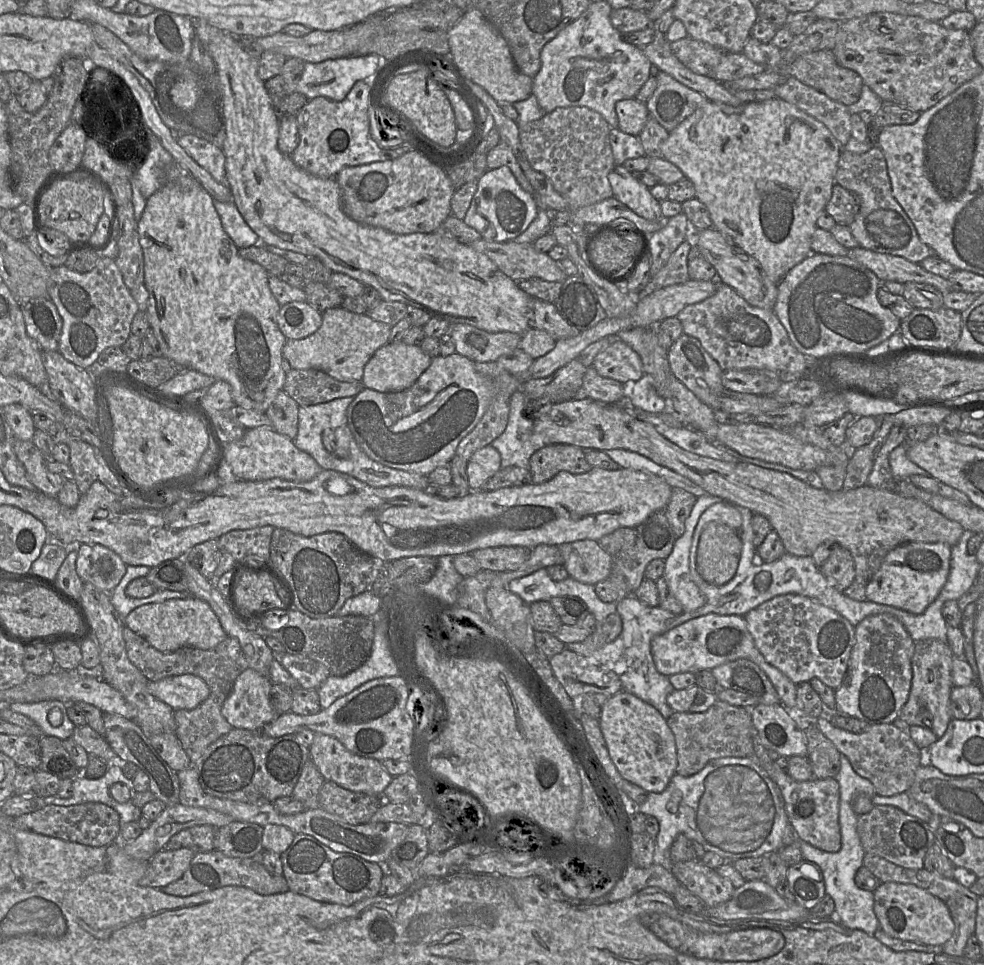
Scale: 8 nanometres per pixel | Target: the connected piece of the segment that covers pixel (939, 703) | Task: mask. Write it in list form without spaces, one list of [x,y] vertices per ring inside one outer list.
[[[924,639],[915,642],[911,658],[912,680],[910,693],[898,716],[910,726],[915,725],[930,729],[938,740],[943,737],[949,722],[952,720],[950,693],[954,687],[952,681],[954,657],[947,641]]]

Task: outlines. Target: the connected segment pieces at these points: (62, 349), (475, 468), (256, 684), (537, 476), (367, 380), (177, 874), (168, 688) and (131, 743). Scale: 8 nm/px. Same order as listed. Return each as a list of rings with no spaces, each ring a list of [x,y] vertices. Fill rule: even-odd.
[[[103,257],[90,272],[78,273],[65,265],[50,268],[47,293],[62,318],[58,351],[81,369],[89,368],[102,351],[121,347],[131,334],[138,304],[123,281],[115,260]]]
[[[491,445],[475,451],[467,464],[468,485],[471,491],[481,490],[483,483],[501,469],[501,456]]]
[[[248,667],[236,678],[223,702],[223,717],[234,728],[262,730],[279,716],[270,701],[272,685],[269,677]]]
[[[568,444],[544,446],[537,450],[529,460],[532,484],[543,484],[561,471],[579,475],[591,469],[583,449]]]
[[[402,340],[390,342],[379,348],[364,367],[364,388],[381,393],[401,392],[411,387],[429,367],[432,358],[417,345],[405,344]]]
[[[189,848],[158,851],[148,862],[146,874],[139,884],[161,889],[177,881],[187,870],[194,854]]]
[[[193,674],[170,676],[149,681],[148,692],[175,710],[192,710],[206,700],[210,690],[205,681]]]
[[[103,713],[103,721],[104,738],[116,753],[118,760],[131,762],[144,771],[149,778],[149,790],[165,806],[179,803],[180,783],[177,772],[159,756],[141,728],[133,720],[118,714]]]

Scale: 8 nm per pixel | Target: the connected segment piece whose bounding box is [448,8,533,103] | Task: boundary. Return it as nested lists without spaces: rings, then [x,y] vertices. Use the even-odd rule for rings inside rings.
[[[477,8],[464,11],[460,21],[448,32],[450,58],[459,69],[458,72],[464,80],[471,80],[484,88],[497,102],[515,103],[527,99],[532,94],[533,78],[516,68],[510,48],[503,36]]]

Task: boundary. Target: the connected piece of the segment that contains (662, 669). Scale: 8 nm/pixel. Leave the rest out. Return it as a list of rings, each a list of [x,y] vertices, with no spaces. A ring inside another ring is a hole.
[[[710,613],[682,623],[651,640],[651,655],[659,673],[665,676],[699,670],[711,670],[716,666],[737,659],[754,662],[767,675],[776,689],[781,704],[789,710],[797,709],[796,684],[779,669],[769,664],[754,644],[744,616]]]

